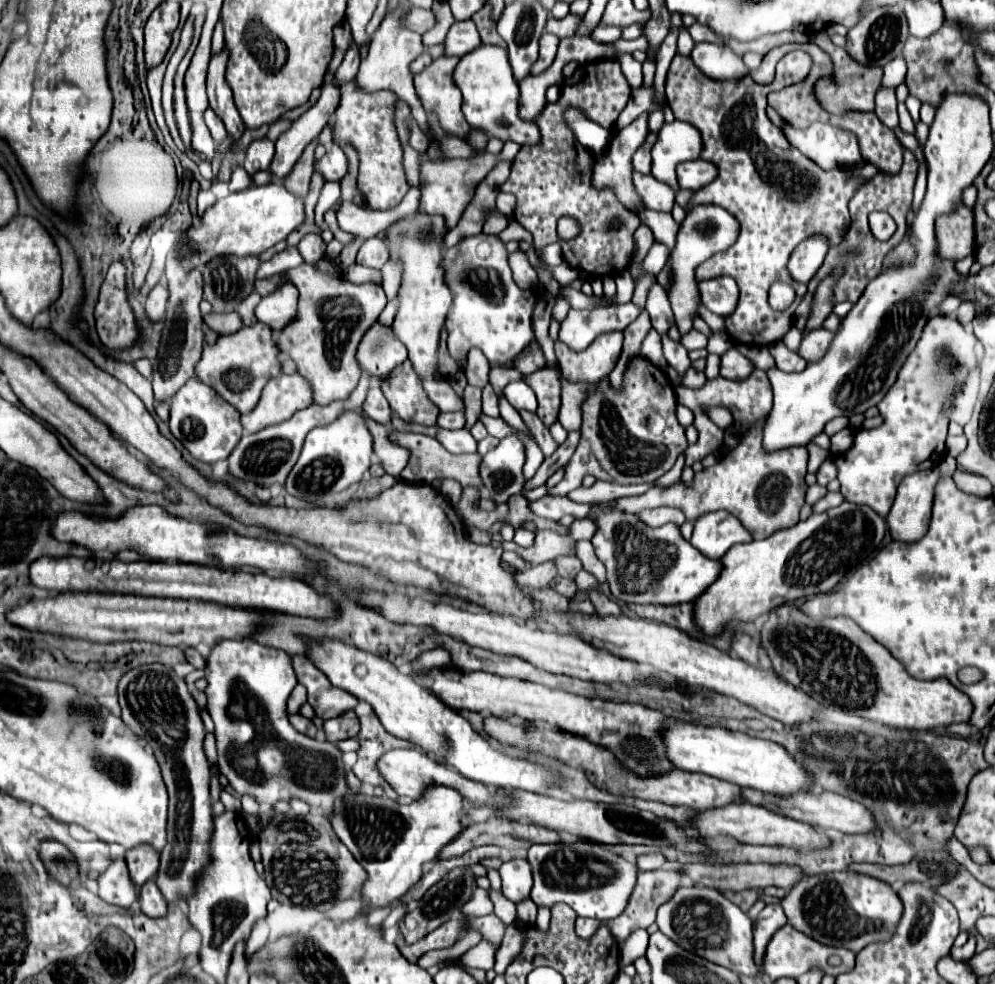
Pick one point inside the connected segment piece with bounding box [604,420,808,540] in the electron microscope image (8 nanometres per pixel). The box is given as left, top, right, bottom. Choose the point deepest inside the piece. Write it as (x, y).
(765, 492)

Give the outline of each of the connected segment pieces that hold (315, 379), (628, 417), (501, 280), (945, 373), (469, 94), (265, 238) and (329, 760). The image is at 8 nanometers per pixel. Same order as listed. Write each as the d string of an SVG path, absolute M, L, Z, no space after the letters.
M306 262L286 274L300 290L300 300L296 322L278 334L278 348L288 350L288 356L296 362L298 372L310 380L316 404L346 400L362 374L356 364L356 348L364 332L384 310L386 294L378 284L352 284L342 278L332 278Z
M634 356L628 362L620 392L614 390L608 378L600 380L590 392L588 388L590 384L568 384L566 380L562 380L562 408L558 420L568 432L578 430L582 422L582 438L572 460L566 466L564 480L548 490L550 496L566 496L570 490L582 484L582 478L586 474L616 484L652 482L664 476L674 466L678 456L688 448L684 428L676 418L674 388L668 376L650 360Z
M482 232L482 234L466 238L462 244L448 248L444 252L442 266L446 268L446 282L454 294L454 304L446 318L446 330L448 330L448 350L456 360L464 360L468 350L476 346L484 352L490 366L504 364L508 358L514 358L518 352L522 352L522 348L530 340L534 340L532 310L536 304L536 296L528 290L522 290L512 280L512 272L508 266L508 252L504 242L498 236L488 236Z
M934 316L922 338L918 340L912 356L904 362L896 384L888 390L878 410L884 424L872 430L858 430L854 436L854 446L836 456L838 480L842 484L842 494L848 502L870 506L876 514L886 516L892 508L896 488L900 480L922 468L926 460L942 460L944 440L948 430L948 416L942 414L944 404L952 404L954 396L962 390L966 376L978 366L974 352L976 336L966 332L958 320L948 316Z
M482 44L476 50L464 54L454 68L454 82L462 90L462 112L472 128L484 130L488 136L500 140L514 140L518 144L540 144L540 128L532 122L518 118L518 84L512 76L508 54L500 46Z
M282 184L252 186L216 202L202 214L198 228L190 226L188 230L178 234L180 262L184 264L184 270L192 270L208 264L208 260L216 256L260 256L280 240L286 240L286 236L302 222L302 200L292 196Z
M222 640L208 656L208 712L214 720L214 736L218 746L220 772L228 778L230 786L238 794L250 794L258 804L276 804L278 800L304 800L310 806L318 806L324 816L332 816L336 800L348 794L346 768L342 752L334 742L314 740L296 732L286 718L286 702L296 686L296 674L290 664L290 656L284 650L262 646L252 640Z

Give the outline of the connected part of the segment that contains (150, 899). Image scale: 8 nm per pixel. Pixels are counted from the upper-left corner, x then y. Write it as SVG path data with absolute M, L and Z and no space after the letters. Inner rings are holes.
M154 880L146 882L146 884L140 888L140 898L138 898L138 902L140 902L142 912L144 912L146 916L150 916L150 918L162 918L162 916L166 914L166 910L168 910L168 904L166 904L162 892L158 890L158 886L154 884Z

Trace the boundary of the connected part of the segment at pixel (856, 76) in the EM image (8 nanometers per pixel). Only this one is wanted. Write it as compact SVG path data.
M822 32L816 34L812 38L812 42L816 42L834 60L834 76L832 78L822 78L816 84L816 92L818 92L822 107L835 115L842 115L850 110L873 111L875 108L875 95L880 82L882 82L884 70L882 68L868 68L864 64L856 64L856 60L852 60L844 48L834 46Z

